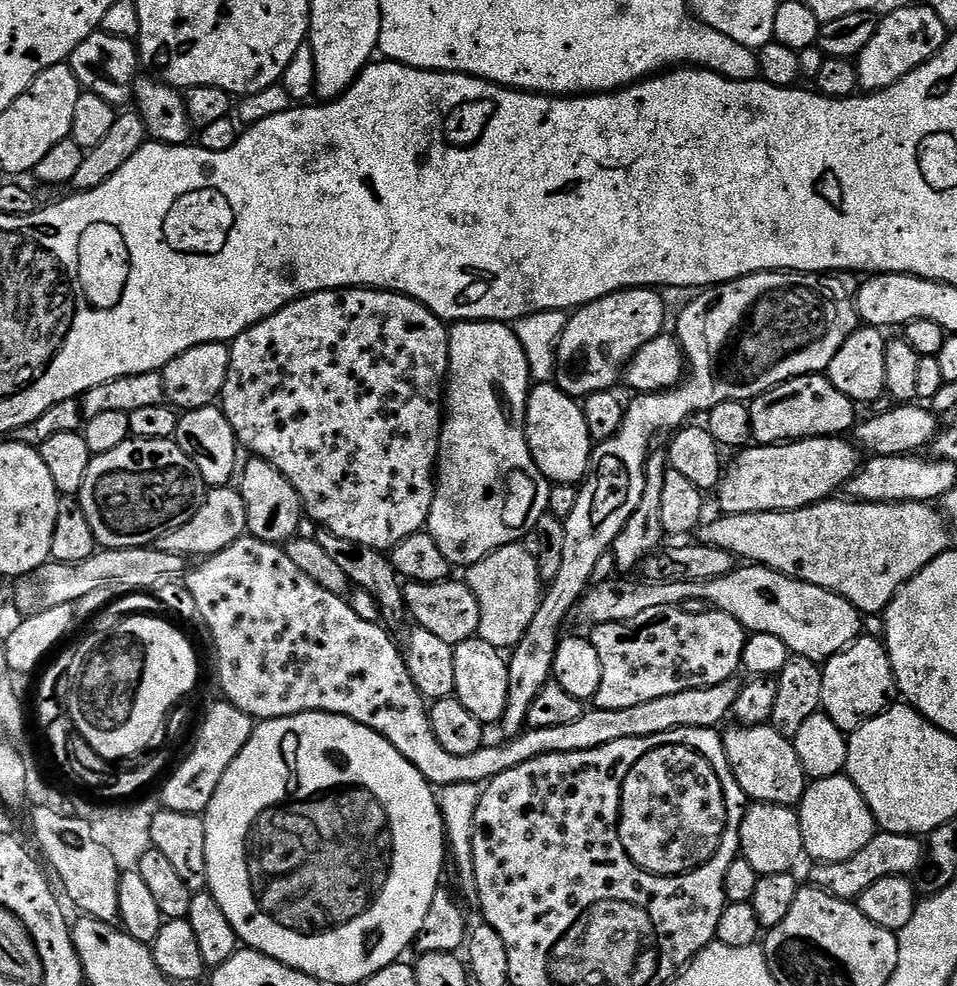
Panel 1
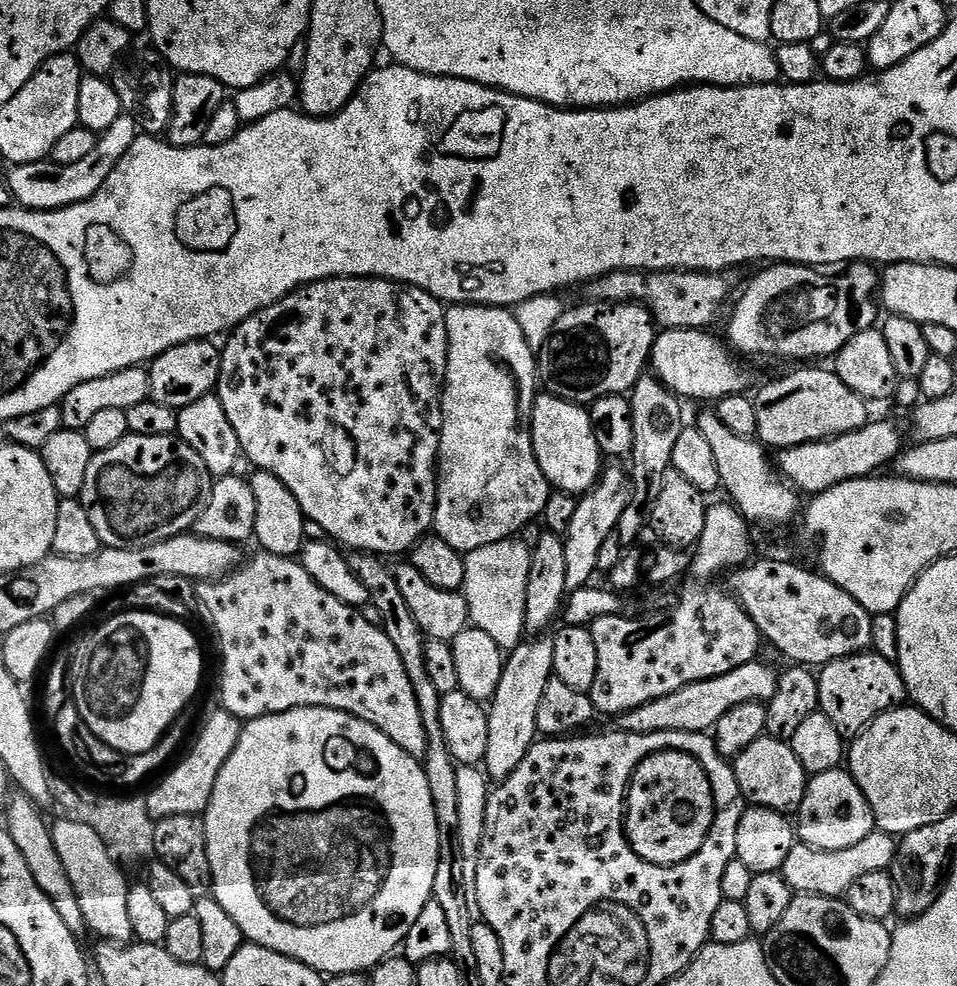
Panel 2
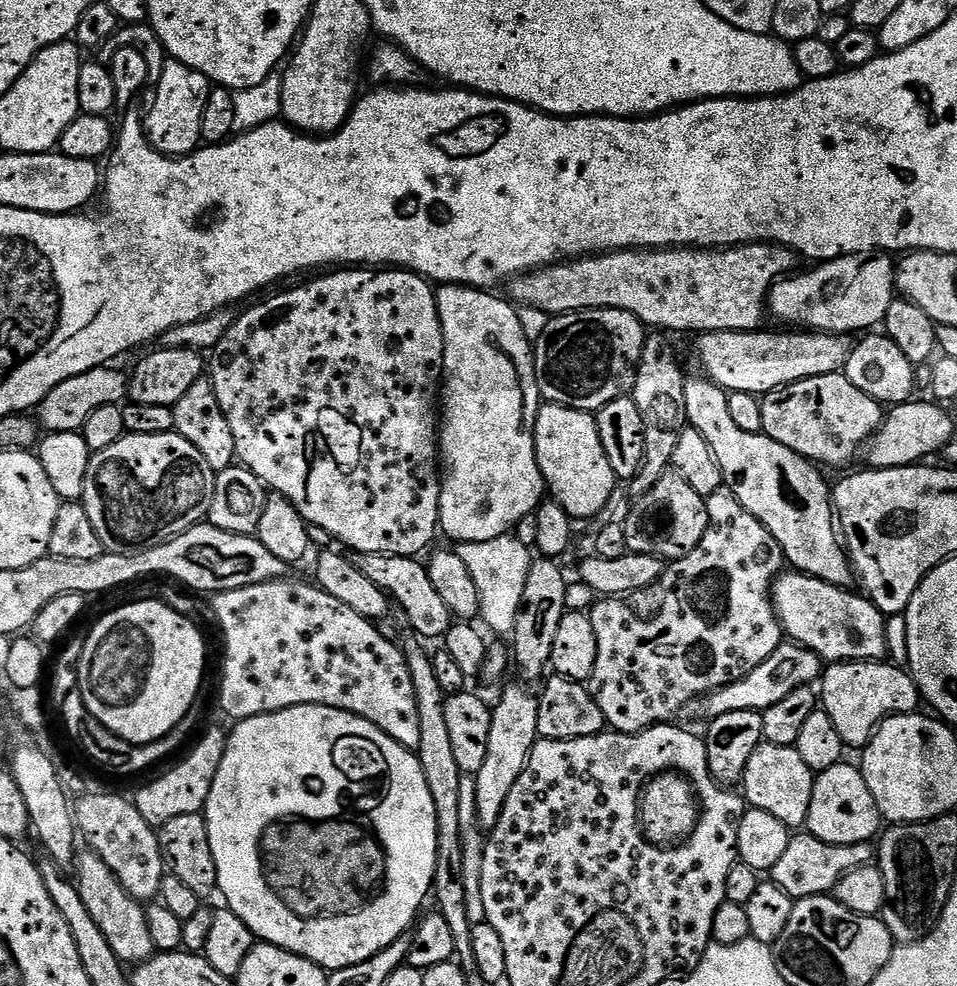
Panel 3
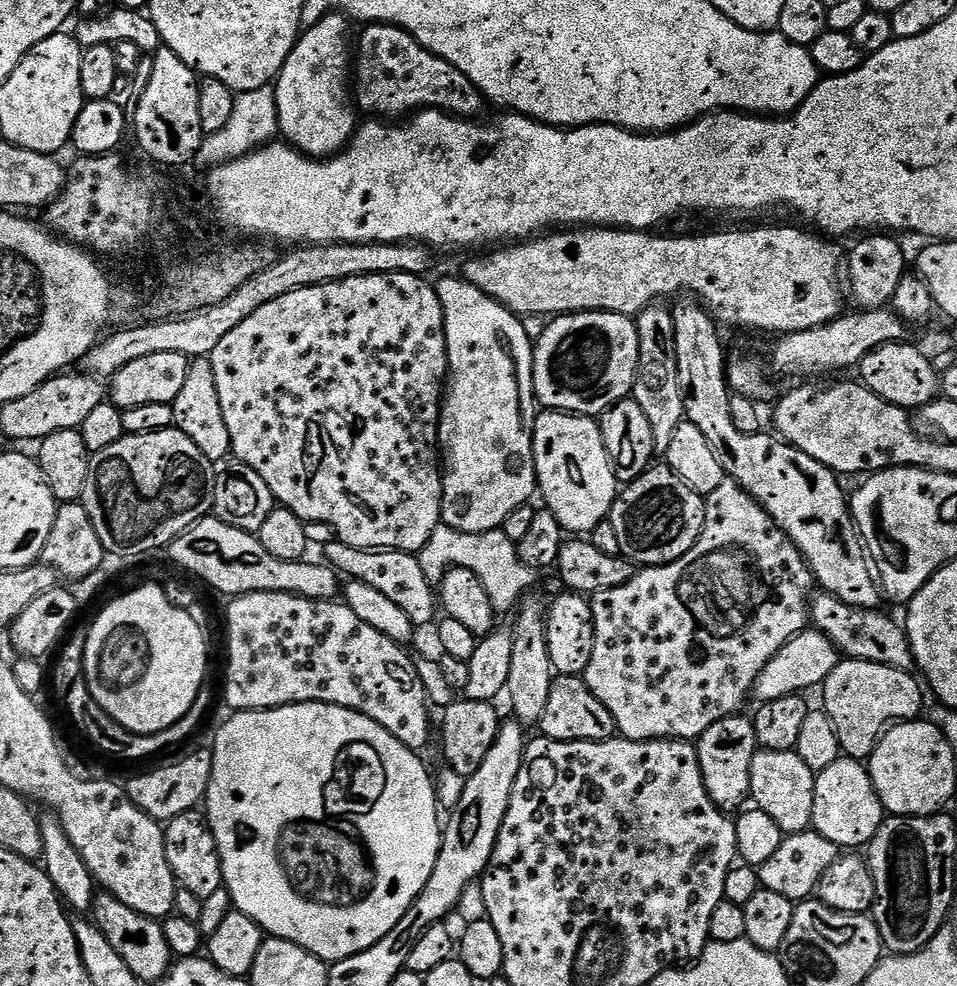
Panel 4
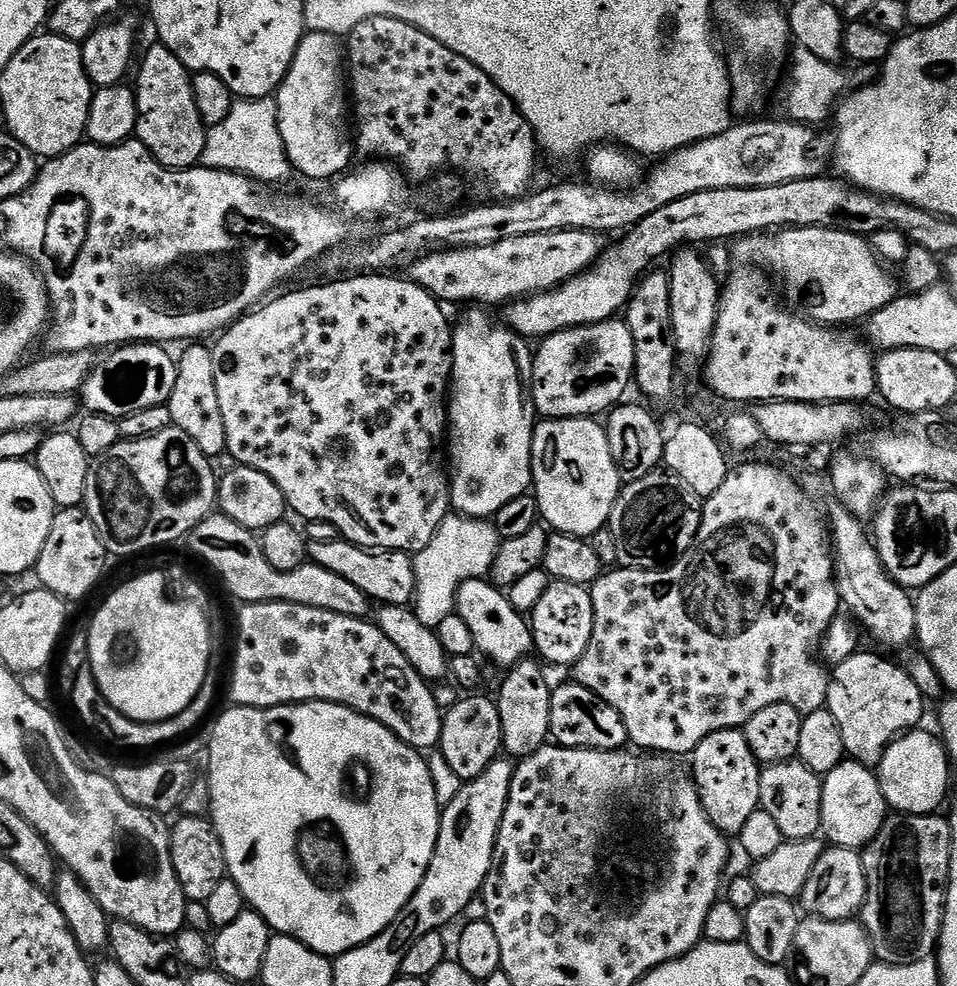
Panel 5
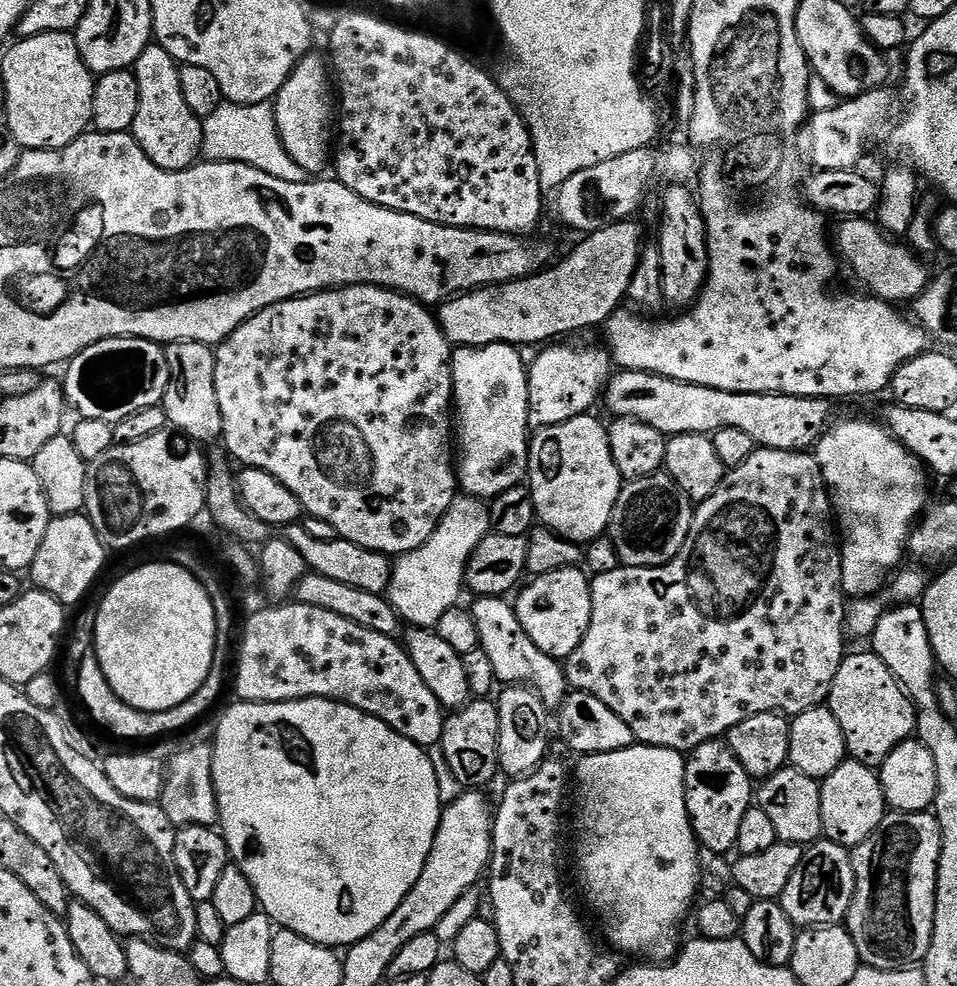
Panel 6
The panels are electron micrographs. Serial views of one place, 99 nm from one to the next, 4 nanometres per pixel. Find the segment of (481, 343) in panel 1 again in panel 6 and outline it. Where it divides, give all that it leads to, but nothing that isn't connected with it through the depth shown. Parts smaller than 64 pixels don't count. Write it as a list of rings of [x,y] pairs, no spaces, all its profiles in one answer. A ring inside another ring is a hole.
[[[488,344],[485,348],[457,347],[452,354],[452,399],[454,401],[454,440],[458,445],[458,463],[455,465],[458,488],[465,496],[473,496],[491,502],[496,496],[505,494],[512,487],[525,483],[528,475],[528,445],[530,429],[528,426],[528,368],[526,360],[520,357],[521,349],[510,344]]]

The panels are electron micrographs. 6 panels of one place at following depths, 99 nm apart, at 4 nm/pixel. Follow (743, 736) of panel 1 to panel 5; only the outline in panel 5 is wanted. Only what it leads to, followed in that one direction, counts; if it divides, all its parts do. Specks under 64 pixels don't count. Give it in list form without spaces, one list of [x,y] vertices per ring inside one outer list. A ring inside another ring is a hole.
[[[799,759],[770,764],[760,773],[760,808],[774,818],[785,840],[810,840],[821,831],[823,789],[821,777]]]

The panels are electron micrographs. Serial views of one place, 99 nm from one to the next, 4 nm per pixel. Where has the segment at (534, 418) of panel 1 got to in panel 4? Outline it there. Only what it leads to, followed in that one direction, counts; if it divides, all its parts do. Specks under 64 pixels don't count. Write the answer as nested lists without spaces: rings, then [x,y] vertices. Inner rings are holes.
[[[541,411],[532,433],[532,449],[543,507],[558,518],[565,533],[590,534],[594,526],[609,519],[618,495],[618,481],[602,442],[600,425],[593,417]]]

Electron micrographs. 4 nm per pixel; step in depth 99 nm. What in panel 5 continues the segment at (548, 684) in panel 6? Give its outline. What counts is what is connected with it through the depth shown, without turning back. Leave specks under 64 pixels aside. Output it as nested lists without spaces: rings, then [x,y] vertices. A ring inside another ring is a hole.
[[[487,579],[467,580],[456,590],[455,615],[470,626],[470,634],[474,634],[476,652],[481,657],[489,656],[501,670],[512,668],[521,660],[533,655],[532,629],[529,621],[520,617],[520,612],[507,600],[505,593]]]

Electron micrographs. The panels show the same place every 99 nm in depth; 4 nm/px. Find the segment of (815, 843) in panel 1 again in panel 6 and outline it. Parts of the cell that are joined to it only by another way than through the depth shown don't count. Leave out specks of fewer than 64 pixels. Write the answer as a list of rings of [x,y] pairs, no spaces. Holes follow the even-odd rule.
[[[851,758],[845,759],[838,770],[834,770],[834,774],[824,777],[820,785],[820,797],[823,835],[832,843],[842,844],[849,850],[870,838],[886,815],[886,801],[879,775]]]

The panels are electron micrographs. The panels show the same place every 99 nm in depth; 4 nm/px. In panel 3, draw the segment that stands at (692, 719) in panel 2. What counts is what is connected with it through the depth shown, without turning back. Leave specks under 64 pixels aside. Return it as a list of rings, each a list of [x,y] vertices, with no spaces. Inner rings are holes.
[[[782,642],[774,650],[774,654],[770,654],[770,658],[762,662],[762,666],[750,670],[750,674],[746,674],[738,682],[730,682],[700,697],[699,700],[692,701],[690,712],[701,716],[704,722],[722,718],[722,714],[734,714],[734,710],[750,710],[762,714],[767,708],[774,706],[774,702],[786,698],[786,694],[791,694],[793,690],[815,685],[821,676],[822,661],[818,654],[814,654],[809,648],[802,647],[801,644]]]

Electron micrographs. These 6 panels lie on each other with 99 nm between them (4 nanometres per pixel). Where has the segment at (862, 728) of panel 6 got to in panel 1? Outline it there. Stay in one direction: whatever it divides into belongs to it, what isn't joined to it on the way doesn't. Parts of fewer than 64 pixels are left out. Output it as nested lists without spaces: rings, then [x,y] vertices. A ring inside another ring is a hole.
[[[861,634],[849,648],[823,661],[822,667],[821,709],[845,734],[852,733],[870,718],[882,714],[897,695],[896,679],[883,639],[876,637],[875,640],[872,636]]]

